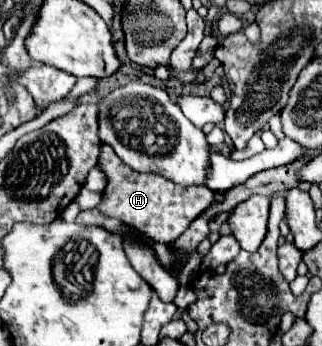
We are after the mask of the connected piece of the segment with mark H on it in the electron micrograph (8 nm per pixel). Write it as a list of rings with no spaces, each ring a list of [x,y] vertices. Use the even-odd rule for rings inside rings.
[[[109,144],[101,146],[99,154],[99,168],[107,176],[107,186],[103,190],[103,198],[99,202],[99,212],[117,218],[121,222],[127,222],[135,226],[137,230],[143,230],[145,234],[157,238],[159,242],[173,242],[177,240],[189,224],[211,206],[215,194],[207,186],[175,186],[173,182],[167,182],[163,176],[155,174],[139,174],[125,166],[119,156],[113,152]]]

